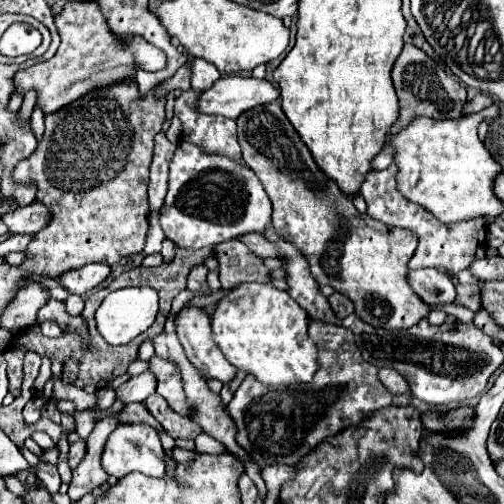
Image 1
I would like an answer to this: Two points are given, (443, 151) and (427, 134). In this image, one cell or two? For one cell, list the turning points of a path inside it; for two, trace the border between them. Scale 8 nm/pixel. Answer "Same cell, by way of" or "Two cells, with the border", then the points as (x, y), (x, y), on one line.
Same cell, by way of (437, 141)

